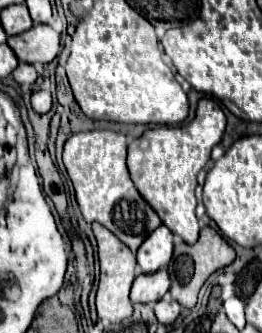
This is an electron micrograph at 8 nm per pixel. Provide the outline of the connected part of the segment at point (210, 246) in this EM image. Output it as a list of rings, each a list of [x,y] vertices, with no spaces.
[[[204,227],[200,231],[200,239],[194,245],[184,243],[180,237],[174,239],[174,257],[170,261],[170,295],[182,305],[182,307],[194,307],[198,301],[198,291],[204,285],[204,281],[220,267],[230,265],[236,259],[236,251],[228,245],[228,241],[212,227]]]

